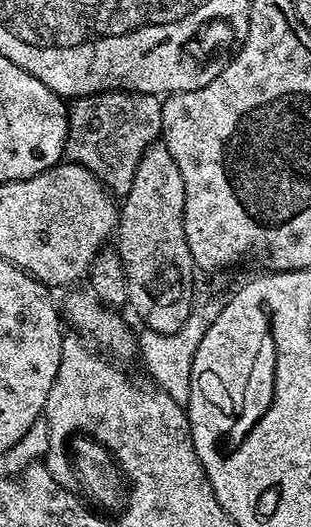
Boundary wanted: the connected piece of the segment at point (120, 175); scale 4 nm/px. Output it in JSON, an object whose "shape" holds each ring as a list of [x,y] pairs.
{"shape":[[[101,91],[98,95],[74,98],[67,107],[69,124],[65,155],[72,162],[86,167],[114,196],[124,197],[131,189],[131,181],[135,181],[135,169],[139,169],[143,153],[152,143],[158,142],[161,133],[161,105],[162,100],[158,96],[138,91]]]}

